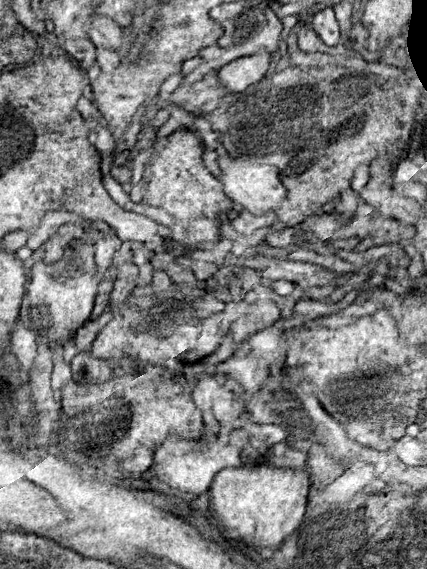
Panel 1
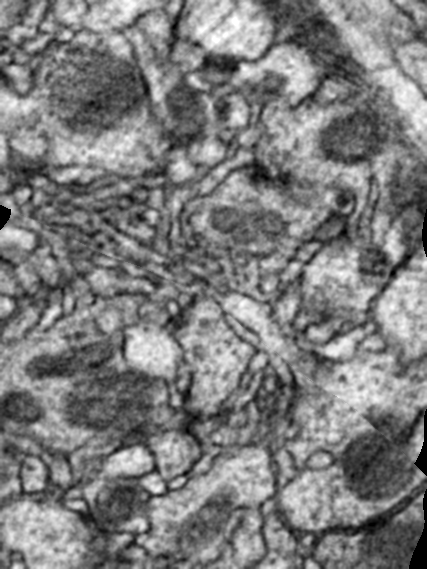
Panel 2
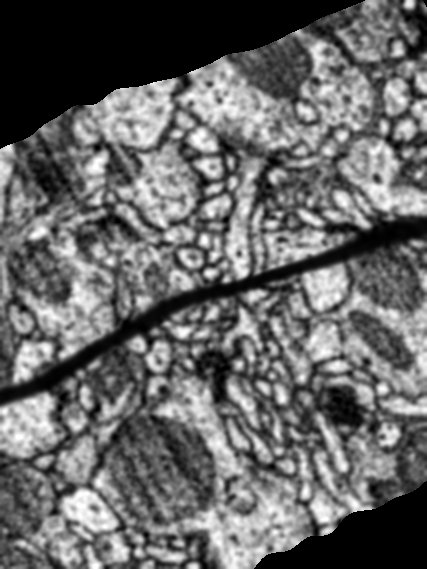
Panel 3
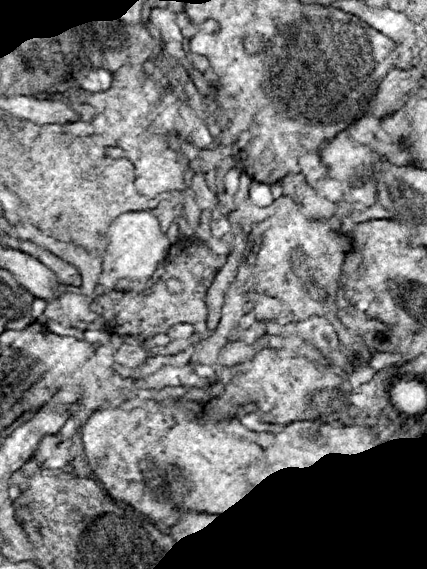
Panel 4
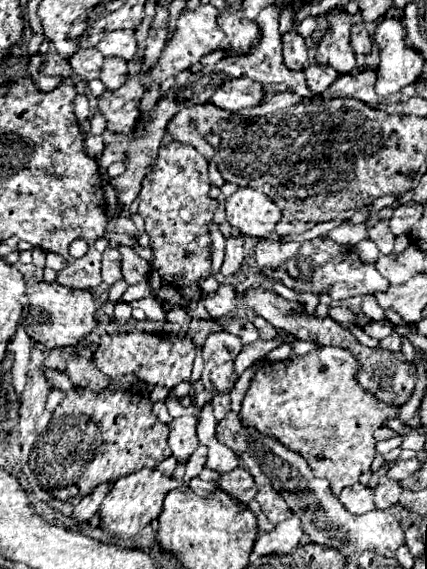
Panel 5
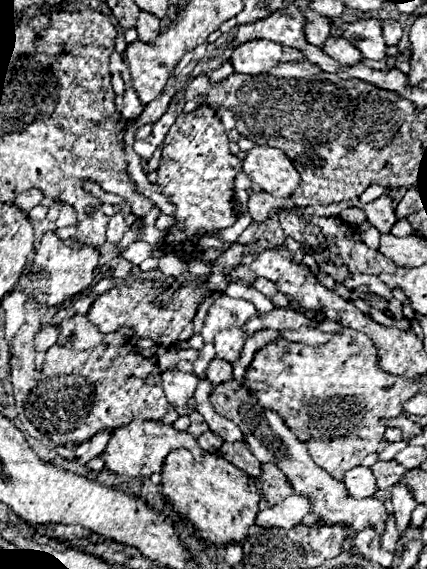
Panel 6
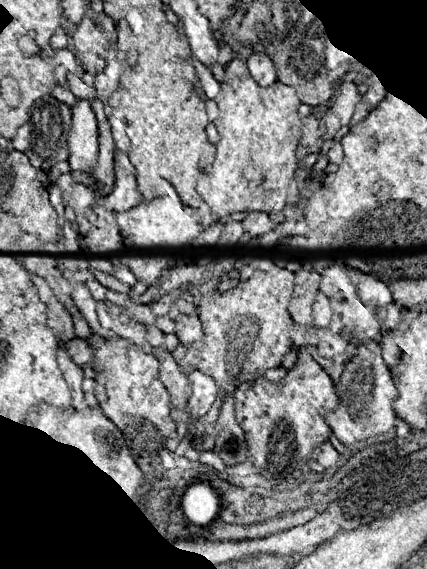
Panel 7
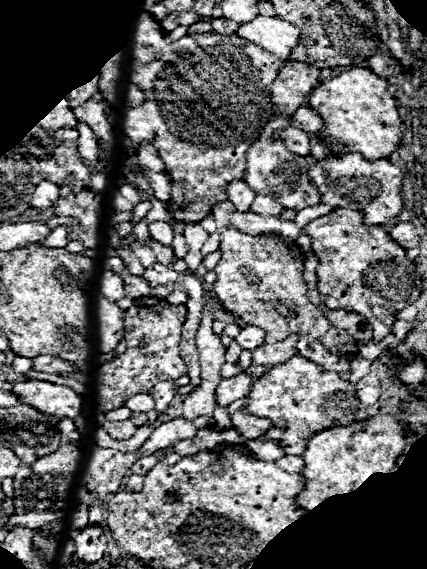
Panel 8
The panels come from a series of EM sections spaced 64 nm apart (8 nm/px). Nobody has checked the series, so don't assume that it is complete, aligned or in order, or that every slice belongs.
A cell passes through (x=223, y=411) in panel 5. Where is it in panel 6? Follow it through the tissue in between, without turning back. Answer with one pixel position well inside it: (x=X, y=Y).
(x=220, y=369)

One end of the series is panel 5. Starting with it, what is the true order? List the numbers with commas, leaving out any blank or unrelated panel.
5, 6, 1, 2, 3, 8, 4, 7

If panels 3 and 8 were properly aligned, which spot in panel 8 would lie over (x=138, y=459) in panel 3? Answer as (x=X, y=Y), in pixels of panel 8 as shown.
(x=242, y=97)

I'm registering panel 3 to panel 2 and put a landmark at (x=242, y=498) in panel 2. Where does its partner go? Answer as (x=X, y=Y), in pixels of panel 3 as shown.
(x=389, y=158)

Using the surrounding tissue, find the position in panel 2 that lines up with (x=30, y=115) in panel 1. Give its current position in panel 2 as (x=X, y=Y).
(x=344, y=477)

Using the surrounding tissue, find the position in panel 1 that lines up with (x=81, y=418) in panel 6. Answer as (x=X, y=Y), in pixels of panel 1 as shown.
(x=120, y=439)

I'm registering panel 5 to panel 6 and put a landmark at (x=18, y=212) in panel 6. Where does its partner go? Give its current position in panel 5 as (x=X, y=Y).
(x=2, y=256)

